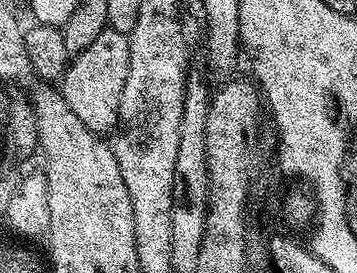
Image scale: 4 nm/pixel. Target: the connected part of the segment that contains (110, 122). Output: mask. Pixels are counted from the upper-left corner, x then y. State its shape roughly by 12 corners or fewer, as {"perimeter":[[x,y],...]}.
{"perimeter":[[107,29],[69,60],[64,101],[90,131],[118,126],[130,41]]}

